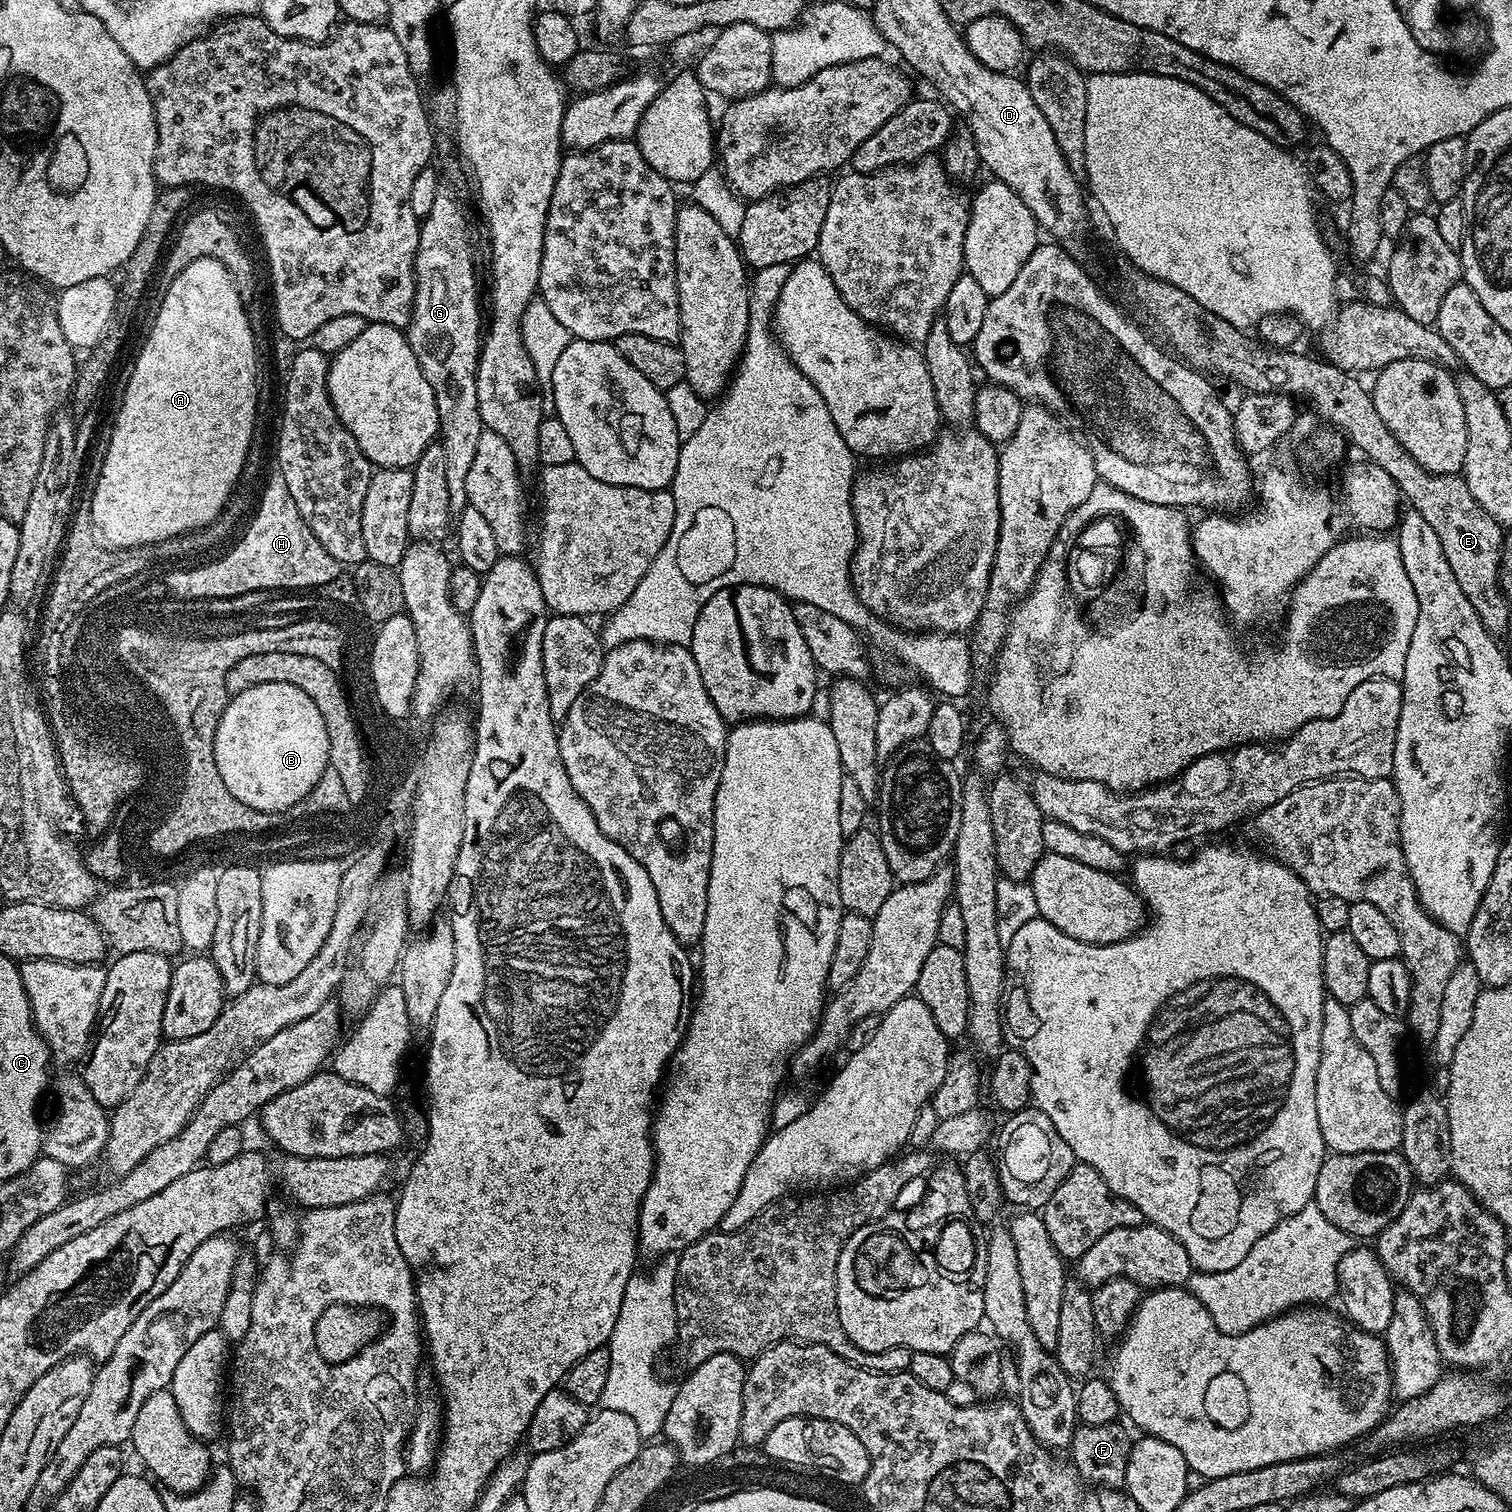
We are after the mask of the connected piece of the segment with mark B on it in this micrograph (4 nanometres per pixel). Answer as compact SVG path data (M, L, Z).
M265 682L262 686L250 686L235 693L229 699L226 710L220 715L216 737L212 739L214 762L218 762L218 774L226 782L226 790L259 812L284 812L305 799L329 767L326 722L318 714L318 706L298 686L286 682Z

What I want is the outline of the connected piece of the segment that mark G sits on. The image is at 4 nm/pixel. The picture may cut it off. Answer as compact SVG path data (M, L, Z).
M441 186L438 195L434 197L433 209L422 218L416 251L416 297L406 335L414 350L414 358L418 358L418 366L422 366L422 374L426 374L426 382L430 382L430 390L434 390L434 402L438 402L438 442L446 457L446 486L449 487L450 506L453 513L458 514L469 507L466 474L470 474L470 462L474 462L474 453L478 451L478 438L482 438L486 429L482 414L478 414L476 371L482 343L482 316L480 320L480 300L476 297L476 264L472 261L468 216L459 198L448 186Z

